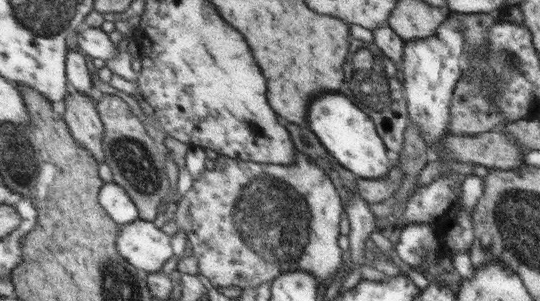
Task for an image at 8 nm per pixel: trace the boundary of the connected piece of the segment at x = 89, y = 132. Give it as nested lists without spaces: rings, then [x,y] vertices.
[[[71,87],[62,114],[68,123],[73,137],[88,149],[99,162],[106,161],[103,142],[106,132],[100,113],[97,109],[98,102],[75,87]]]

